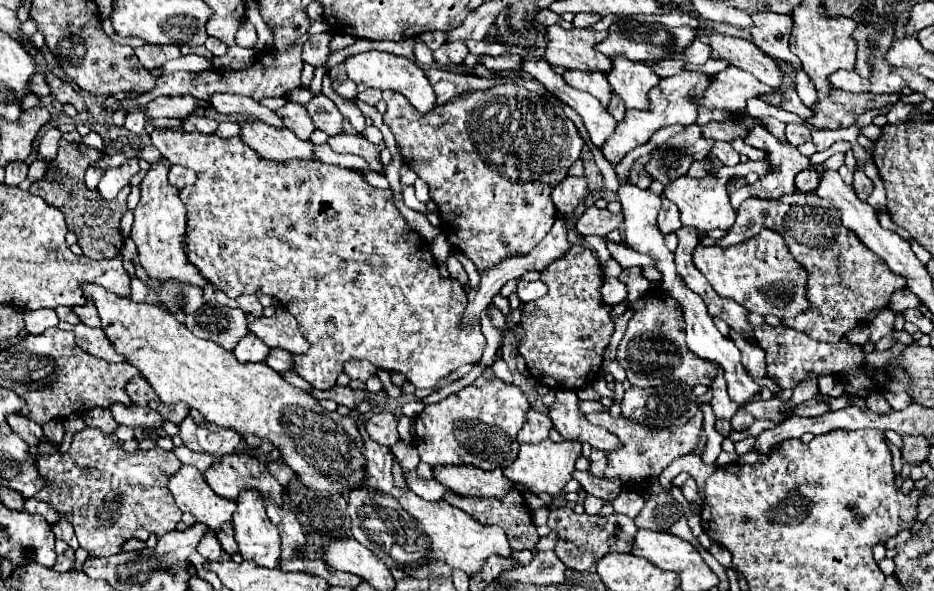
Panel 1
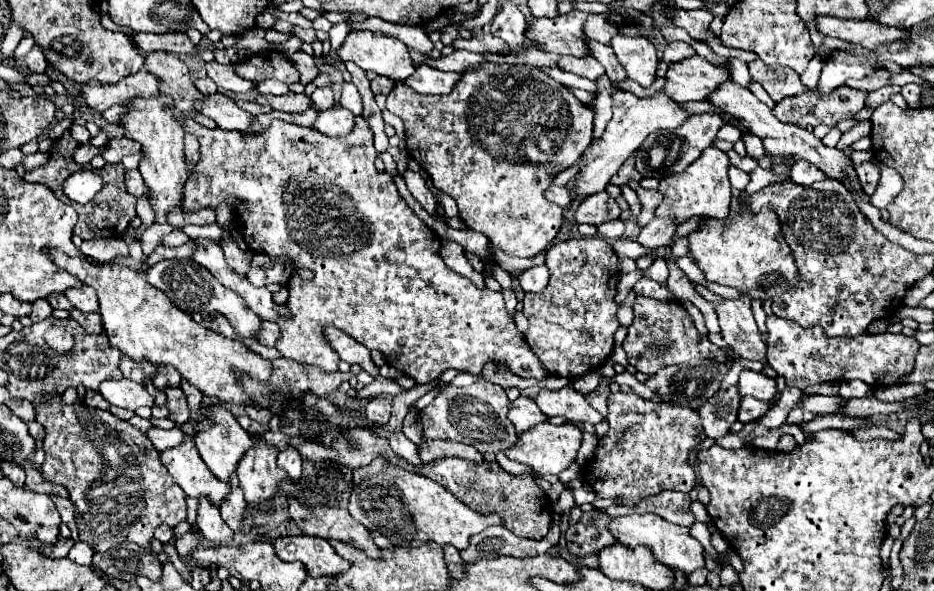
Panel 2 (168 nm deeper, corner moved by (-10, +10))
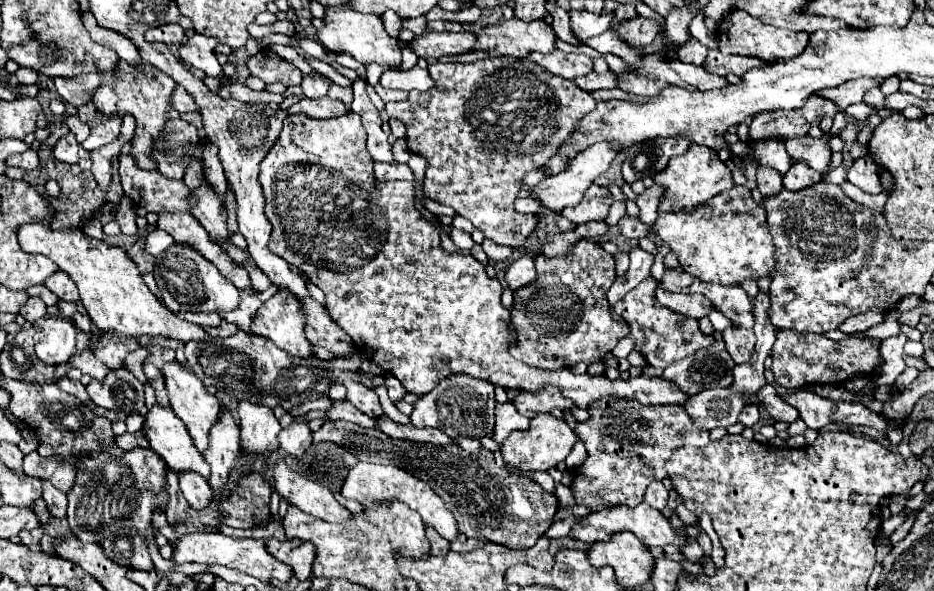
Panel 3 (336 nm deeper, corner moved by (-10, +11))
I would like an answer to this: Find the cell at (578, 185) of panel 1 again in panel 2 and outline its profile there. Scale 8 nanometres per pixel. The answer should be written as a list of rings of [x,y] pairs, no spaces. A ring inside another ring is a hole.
[[[551,186],[551,188],[547,188],[547,192],[543,192],[543,194],[545,194],[545,198],[547,198],[549,202],[559,204],[561,208],[565,208],[565,206],[571,202],[569,192],[567,192],[563,186]]]

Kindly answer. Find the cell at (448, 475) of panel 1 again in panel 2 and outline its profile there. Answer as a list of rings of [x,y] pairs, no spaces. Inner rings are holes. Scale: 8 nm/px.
[[[423,440],[419,446],[419,458],[423,462],[431,462],[437,458],[445,458],[445,456],[455,456],[455,458],[463,458],[463,460],[471,460],[475,464],[483,462],[483,456],[469,444],[461,444],[461,442],[453,442],[453,440]]]

